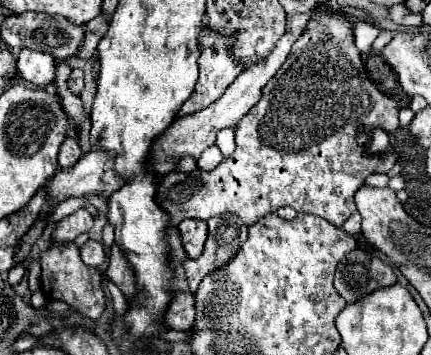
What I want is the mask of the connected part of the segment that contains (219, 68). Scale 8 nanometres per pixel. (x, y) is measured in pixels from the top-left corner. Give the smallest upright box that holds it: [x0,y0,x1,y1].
[178,25,244,119]

